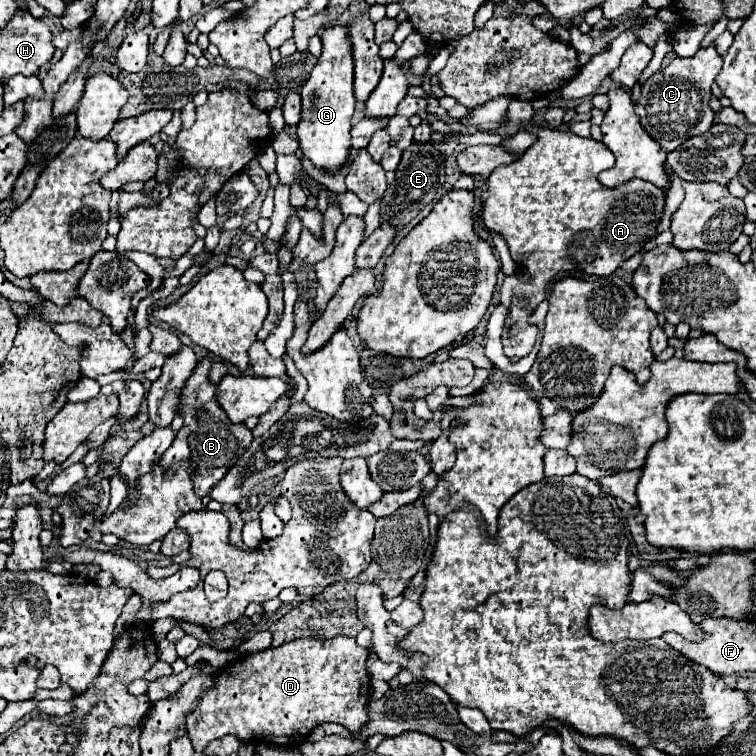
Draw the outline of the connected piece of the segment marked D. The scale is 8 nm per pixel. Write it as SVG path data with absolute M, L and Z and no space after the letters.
M333 637L327 641L301 639L283 647L269 647L265 651L239 657L227 671L219 671L213 685L199 697L197 709L187 713L187 733L199 755L205 745L213 739L235 735L241 741L283 745L301 743L317 725L333 721L347 727L353 735L359 735L367 723L367 701L369 701L369 675L365 661L369 651L359 647L351 637Z

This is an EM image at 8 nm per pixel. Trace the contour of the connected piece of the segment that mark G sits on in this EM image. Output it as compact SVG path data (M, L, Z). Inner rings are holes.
M327 27L321 35L323 55L313 67L311 77L301 89L301 121L297 123L297 137L303 155L325 173L337 173L347 165L351 151L351 115L355 109L353 95L353 57L345 27Z

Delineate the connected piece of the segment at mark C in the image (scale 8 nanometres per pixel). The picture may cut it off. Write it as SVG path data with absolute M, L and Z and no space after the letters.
M715 43L699 49L693 57L677 57L666 67L661 67L651 79L641 85L641 97L635 103L635 113L641 119L643 129L659 143L661 149L673 151L693 135L701 135L715 125L715 113L709 107L713 97L711 87L723 57L717 53Z

